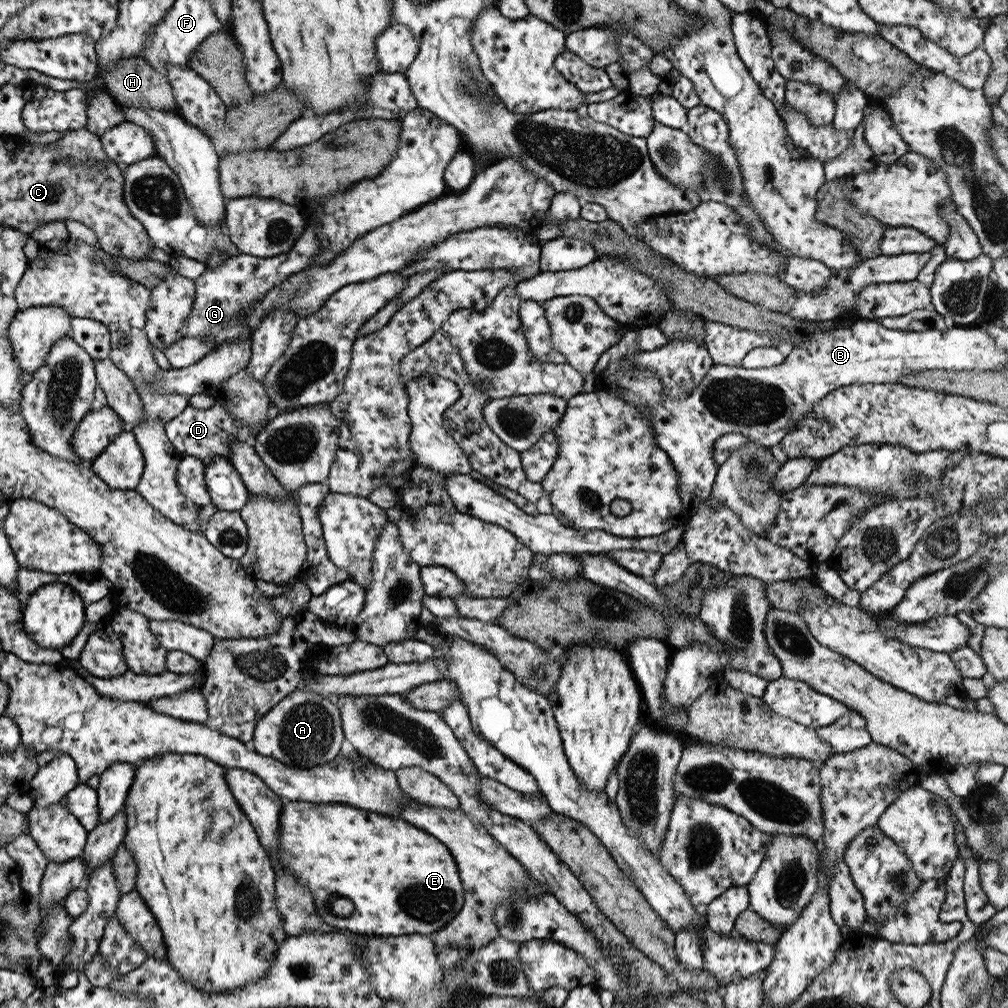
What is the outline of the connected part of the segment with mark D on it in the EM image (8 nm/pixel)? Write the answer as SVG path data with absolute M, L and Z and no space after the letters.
M220 403L206 409L194 408L189 404L165 424L165 432L176 452L180 452L182 456L195 456L208 466L215 456L231 458L230 441L251 441L252 430L242 424L241 420L234 418Z

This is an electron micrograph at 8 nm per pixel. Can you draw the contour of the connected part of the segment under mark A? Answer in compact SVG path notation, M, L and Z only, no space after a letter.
M298 686L278 704L275 704L261 719L253 732L254 751L262 756L279 760L288 767L309 769L334 760L346 745L340 711L334 701L320 696L306 687Z

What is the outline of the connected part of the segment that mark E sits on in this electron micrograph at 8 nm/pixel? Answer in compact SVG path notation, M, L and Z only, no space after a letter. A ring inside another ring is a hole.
M286 800L286 801L285 801L285 803L284 803L284 806L282 806L282 814L280 814L280 823L279 823L279 832L280 832L280 852L278 852L278 856L276 856L276 854L274 854L274 856L269 856L269 857L270 857L270 858L271 858L271 860L272 860L272 861L273 861L273 867L274 867L274 862L279 862L279 864L281 864L281 866L283 866L283 867L284 867L284 868L286 868L286 870L288 870L288 872L292 872L292 874L294 874L294 876L296 876L296 880L298 880L298 882L300 882L300 884L304 884L304 886L306 886L306 888L310 888L310 892L312 892L312 894L311 894L311 895L312 895L312 898L314 898L314 904L316 904L316 911L318 911L318 914L320 914L320 919L322 919L322 921L324 921L324 923L326 923L326 924L329 924L329 925L330 925L330 926L334 926L334 927L336 927L336 928L338 928L338 929L339 929L339 930L348 930L348 931L349 931L349 932L352 932L352 933L359 933L359 934L364 934L364 935L378 935L378 936L402 936L402 935L429 935L429 936L430 936L430 935L431 935L431 934L432 934L432 933L434 933L434 932L438 932L438 931L439 931L439 930L442 930L442 928L444 928L444 927L445 927L445 926L446 926L446 924L448 924L448 923L450 923L450 922L451 922L451 921L452 921L452 920L453 920L453 919L454 919L454 918L455 918L455 917L456 917L456 916L457 916L457 915L458 915L458 914L459 914L459 913L460 913L460 910L462 910L462 906L464 906L464 891L463 891L463 886L462 886L462 881L461 881L461 880L460 880L460 875L459 875L459 874L458 874L458 867L457 867L457 866L456 866L456 863L455 863L455 860L454 860L454 857L452 857L452 854L451 854L451 853L450 853L450 849L448 849L448 847L446 847L446 845L442 845L442 843L440 843L440 841L438 841L438 839L436 839L436 837L434 837L434 836L432 836L432 835L430 835L430 834L428 834L428 832L424 832L424 831L423 831L423 830L420 830L420 829L419 829L419 828L416 828L416 827L415 827L415 826L412 826L412 824L410 824L410 823L408 823L408 822L405 822L405 821L402 821L402 820L401 820L401 819L400 819L400 818L399 818L399 816L386 816L386 815L384 815L384 814L378 814L378 812L370 812L370 811L366 811L366 810L362 810L362 809L360 809L360 808L355 808L355 807L353 807L353 806L350 806L350 805L346 805L346 804L344 804L344 803L310 803L310 802L304 802L304 801L287 801L287 800ZM332 896L336 896L336 898L348 898L348 900L350 900L350 902L352 902L352 906L354 906L354 910L352 910L352 912L350 912L350 916L346 916L346 918L340 918L340 916L334 916L334 912L333 912L333 910L332 910L332 908L330 908L330 904L328 904L328 902L326 902L326 898L332 898Z

